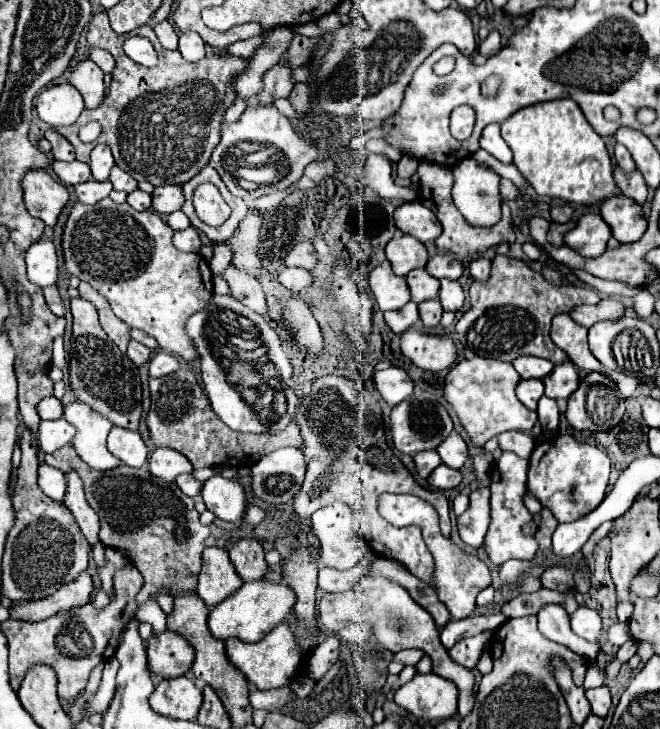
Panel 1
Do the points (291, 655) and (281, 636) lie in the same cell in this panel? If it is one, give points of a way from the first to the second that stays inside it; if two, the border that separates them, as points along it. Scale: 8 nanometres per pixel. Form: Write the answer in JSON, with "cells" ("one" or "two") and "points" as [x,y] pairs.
{"cells":"one","points":[[289,659]]}

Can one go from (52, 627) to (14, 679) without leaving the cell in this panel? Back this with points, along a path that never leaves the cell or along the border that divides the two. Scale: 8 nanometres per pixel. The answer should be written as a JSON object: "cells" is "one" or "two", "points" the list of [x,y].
{"cells":"one","points":[[30,652]]}

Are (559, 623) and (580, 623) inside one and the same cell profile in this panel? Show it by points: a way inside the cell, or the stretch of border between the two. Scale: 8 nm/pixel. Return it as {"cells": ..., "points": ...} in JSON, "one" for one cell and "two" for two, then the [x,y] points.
{"cells":"two","points":[[570,616],[571,630],[575,634],[577,634],[577,636],[584,638],[588,643],[593,643],[594,645],[597,645],[598,651]]}

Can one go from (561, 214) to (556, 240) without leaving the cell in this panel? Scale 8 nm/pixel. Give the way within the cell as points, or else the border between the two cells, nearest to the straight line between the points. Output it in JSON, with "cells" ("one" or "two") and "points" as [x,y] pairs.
{"cells":"two","points":[[552,221],[561,224],[572,221]]}

